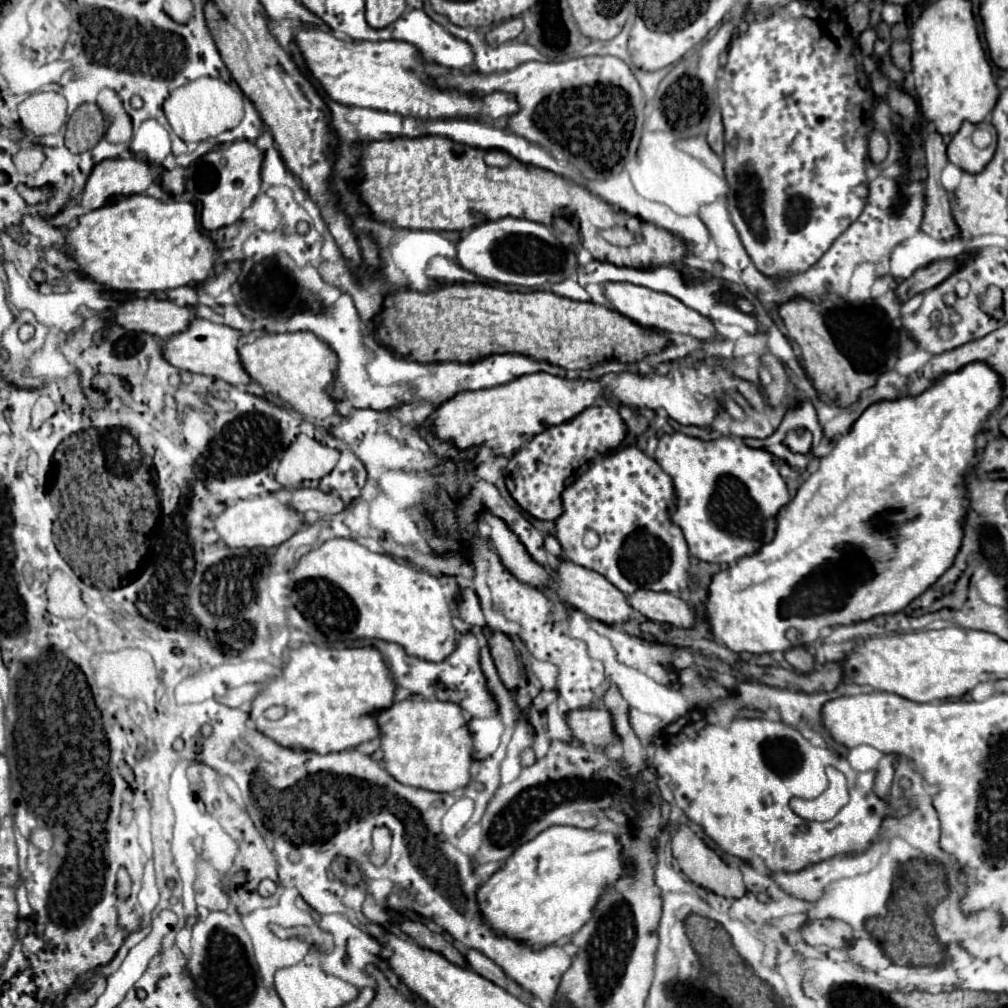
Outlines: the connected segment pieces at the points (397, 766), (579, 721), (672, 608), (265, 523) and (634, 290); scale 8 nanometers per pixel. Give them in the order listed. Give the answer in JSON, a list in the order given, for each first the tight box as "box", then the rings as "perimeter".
[{"box":[377,699,473,793],"perimeter":[[[413,699],[413,701],[397,701],[389,709],[377,715],[377,723],[381,729],[381,749],[383,761],[389,773],[401,781],[403,785],[435,791],[435,793],[453,793],[463,789],[471,781],[471,765],[473,765],[473,737],[469,731],[469,719],[465,719],[463,709],[451,701],[437,699]]]},{"box":[567,709,621,747],"perimeter":[[[577,709],[569,713],[567,725],[573,731],[575,739],[583,745],[607,747],[621,741],[615,733],[613,717],[607,709]]]},{"box":[629,589,695,629],"perimeter":[[[639,589],[637,593],[633,593],[633,597],[629,597],[629,603],[635,611],[639,611],[643,617],[651,621],[669,623],[683,629],[689,629],[695,625],[693,607],[677,595]]]},{"box":[215,495,303,547],"perimeter":[[[273,495],[243,499],[229,507],[229,519],[215,519],[215,531],[227,547],[275,547],[291,539],[303,527],[301,515]]]},{"box":[605,283,719,339],"perimeter":[[[607,283],[605,285],[605,295],[619,313],[623,313],[625,317],[633,319],[635,323],[639,323],[643,327],[653,327],[653,329],[667,331],[667,333],[693,335],[697,339],[717,339],[719,337],[715,325],[707,317],[703,317],[701,313],[685,307],[679,299],[675,299],[667,293],[655,293],[647,287],[637,287],[637,285],[631,285],[631,283]]]}]

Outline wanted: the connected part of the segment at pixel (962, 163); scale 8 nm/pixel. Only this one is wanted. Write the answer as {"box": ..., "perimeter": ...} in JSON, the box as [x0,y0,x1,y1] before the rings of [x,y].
{"box":[947,121,997,173],"perimeter":[[[965,121],[961,125],[961,129],[951,137],[951,143],[947,147],[949,161],[955,163],[957,167],[961,167],[967,173],[979,173],[991,161],[991,157],[995,153],[995,147],[993,145],[997,143],[997,141],[993,141],[991,147],[977,149],[973,145],[973,141],[971,141],[971,135],[973,135],[975,129],[987,129],[987,131],[995,133],[995,129],[993,129],[991,123],[979,123],[979,125],[975,125],[975,123]]]}

